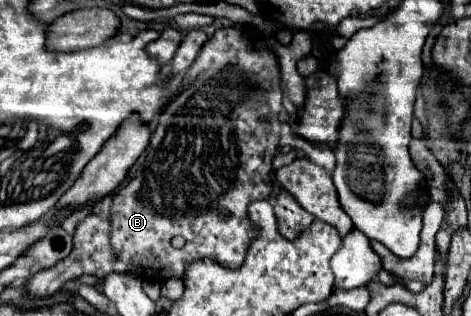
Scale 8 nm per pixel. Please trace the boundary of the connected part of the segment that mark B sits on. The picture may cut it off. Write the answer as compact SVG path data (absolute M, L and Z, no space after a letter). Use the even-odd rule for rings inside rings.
M235 27L215 31L215 35L203 45L199 57L185 73L183 91L165 107L157 119L155 133L149 147L141 153L137 163L129 169L123 183L113 195L99 201L91 213L77 223L73 235L73 251L51 269L37 271L25 283L31 297L51 297L67 281L81 275L95 275L97 279L109 273L135 273L137 277L183 277L185 267L191 261L203 257L215 257L225 267L237 269L243 263L245 251L257 229L247 219L249 203L267 199L271 193L271 159L277 153L279 141L279 113L281 113L281 73L275 53L259 39L245 35ZM269 135L269 161L263 139ZM175 235L185 237L185 247L175 249L171 239Z

